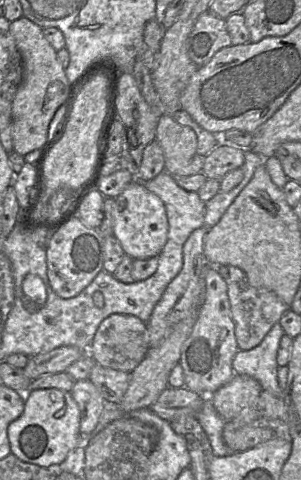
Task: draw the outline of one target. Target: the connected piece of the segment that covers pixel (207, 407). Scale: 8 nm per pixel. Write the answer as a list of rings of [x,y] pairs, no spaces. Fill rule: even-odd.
[[[204,400],[196,419],[206,433],[215,457],[227,457],[234,452],[225,444],[222,431],[226,421],[217,413],[210,400]]]

